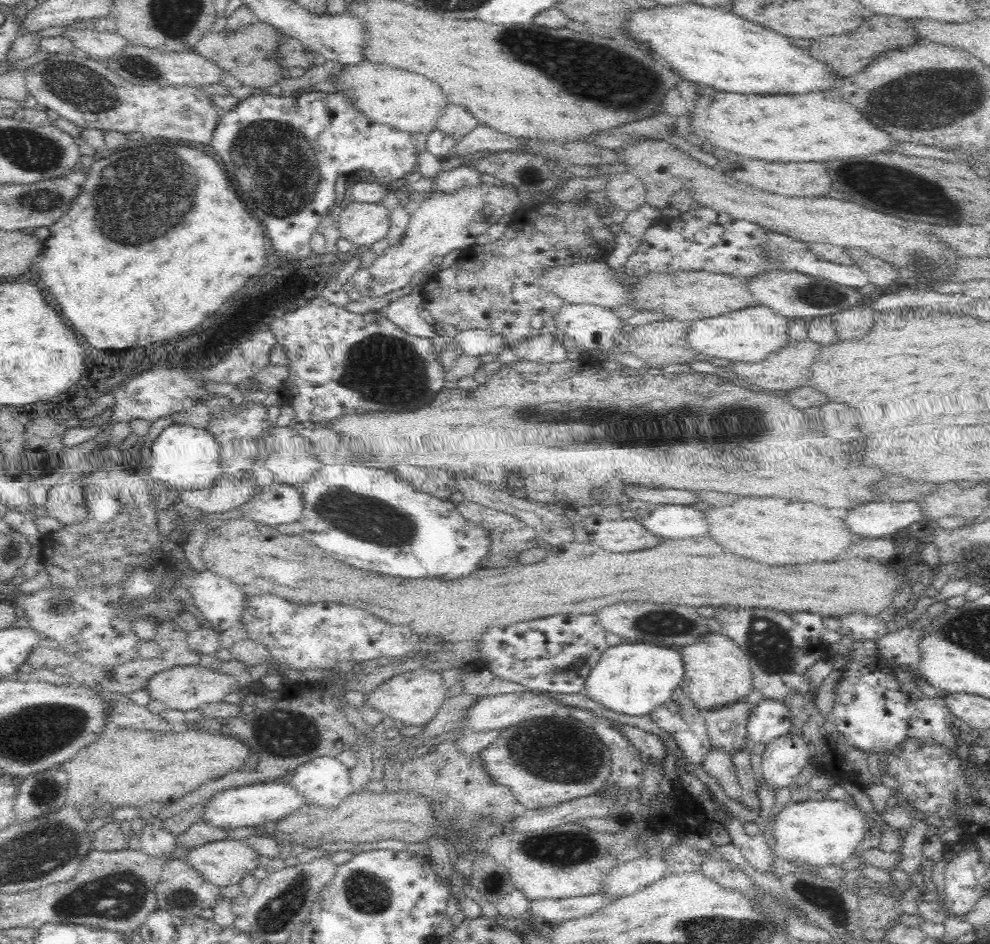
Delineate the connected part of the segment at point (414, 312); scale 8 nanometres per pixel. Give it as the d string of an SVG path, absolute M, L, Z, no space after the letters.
M419 286L408 296L402 296L388 303L387 307L380 309L378 313L401 328L406 334L418 338L433 339L437 333L432 324L427 323L419 312L421 311L422 297Z

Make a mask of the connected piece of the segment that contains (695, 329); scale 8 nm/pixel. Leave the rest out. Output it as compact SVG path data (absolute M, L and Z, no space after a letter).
M756 305L742 310L721 314L712 318L687 323L686 342L698 353L713 358L739 360L740 362L760 362L780 347L788 344L788 318L775 313L770 307Z

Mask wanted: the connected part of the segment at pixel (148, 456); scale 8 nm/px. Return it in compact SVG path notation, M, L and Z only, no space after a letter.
M172 423L167 426L160 436L152 442L151 451L145 453L145 476L162 484L186 486L188 490L200 490L214 484L223 474L221 459L219 458L219 444L214 436L206 430L186 425L186 423Z

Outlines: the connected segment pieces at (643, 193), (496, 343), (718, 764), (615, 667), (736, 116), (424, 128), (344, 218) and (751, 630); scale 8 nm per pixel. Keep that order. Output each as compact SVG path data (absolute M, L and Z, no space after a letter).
M628 172L611 175L603 192L614 208L621 208L626 213L637 210L646 203L647 190L644 183Z
M478 328L458 332L454 336L454 342L458 342L458 346L466 356L482 356L488 352L498 352L499 354L505 348L501 334Z
M711 747L706 753L703 767L704 772L710 774L722 786L726 795L732 800L742 800L743 790L736 777L730 753L724 751L724 749Z
M626 643L609 647L586 679L583 693L604 708L628 714L646 716L680 693L683 684L684 661L679 648L657 646L652 643Z
M810 92L810 94L776 94L776 98L760 98L756 94L720 94L702 96L690 108L690 131L704 138L706 142L738 152L746 158L758 158L768 162L818 162L822 158L850 158L850 156L866 156L876 152L886 152L892 148L892 138L872 126L854 106L842 102L840 92Z
M366 59L362 60L362 64L346 66L340 74L332 76L332 84L344 92L354 102L354 108L368 120L390 125L411 135L428 135L434 131L437 118L447 105L447 98L428 78L384 64L370 64Z
M347 201L342 209L336 226L346 241L359 247L369 247L386 238L390 211L382 204Z
M716 608L715 620L722 625L726 636L746 654L749 659L751 669L753 689L762 693L764 699L784 701L789 694L802 697L804 700L814 700L817 694L816 687L812 685L812 680L806 677L806 670L810 670L816 662L828 661L831 658L830 644L823 640L822 634L826 630L822 624L822 618L818 614L810 614L810 612L800 612L796 614L796 622L786 616L780 614L776 610L764 610L764 608L752 608L752 610L742 610L742 608L734 608L734 610L724 610L724 608Z

